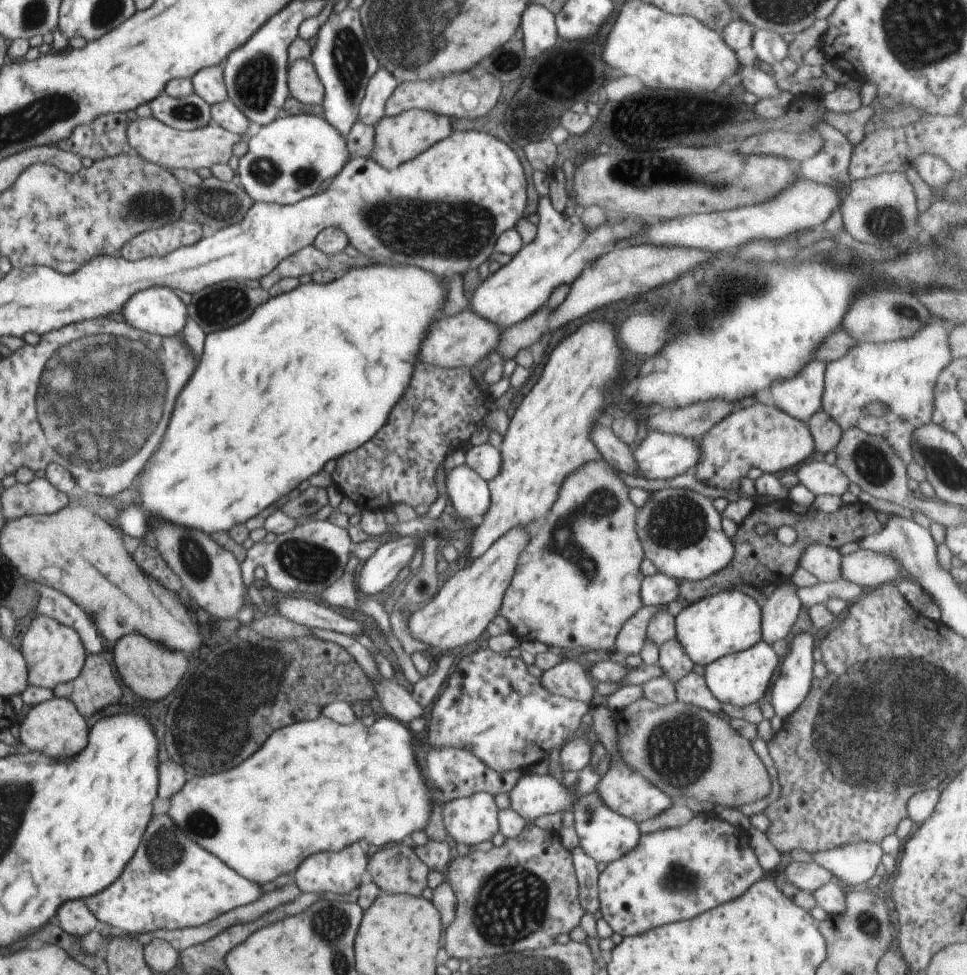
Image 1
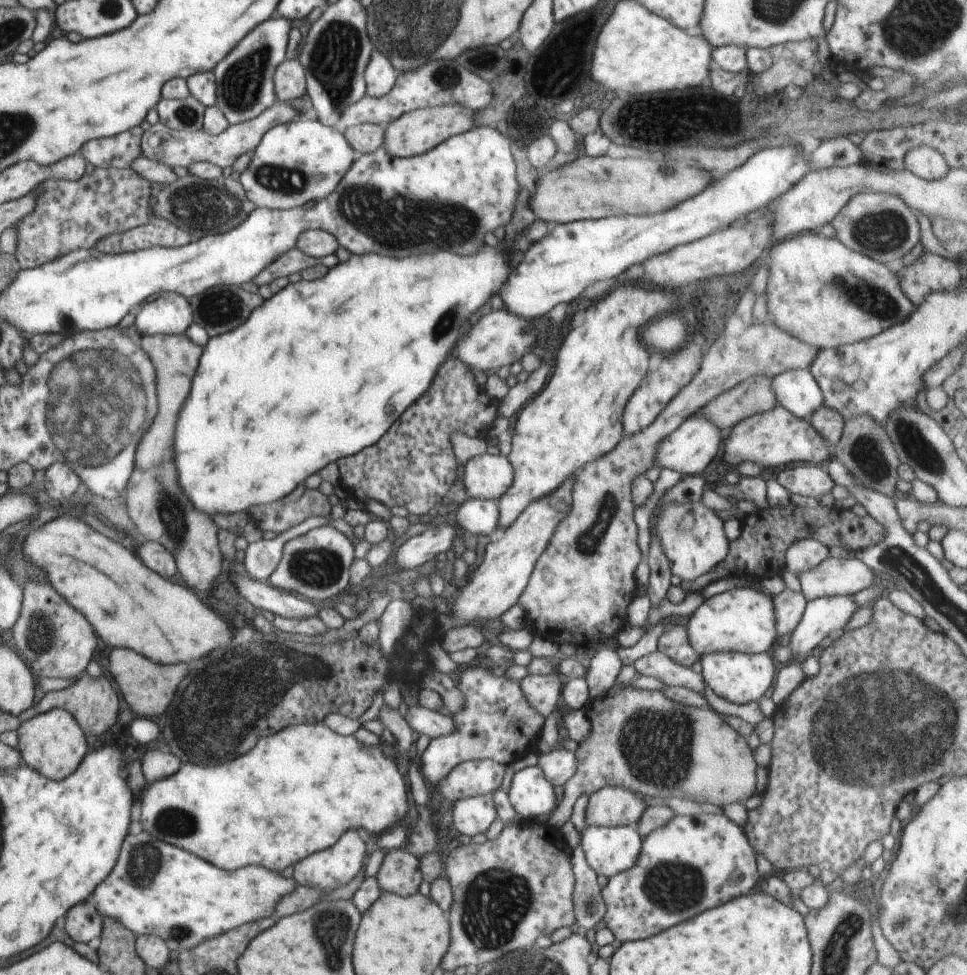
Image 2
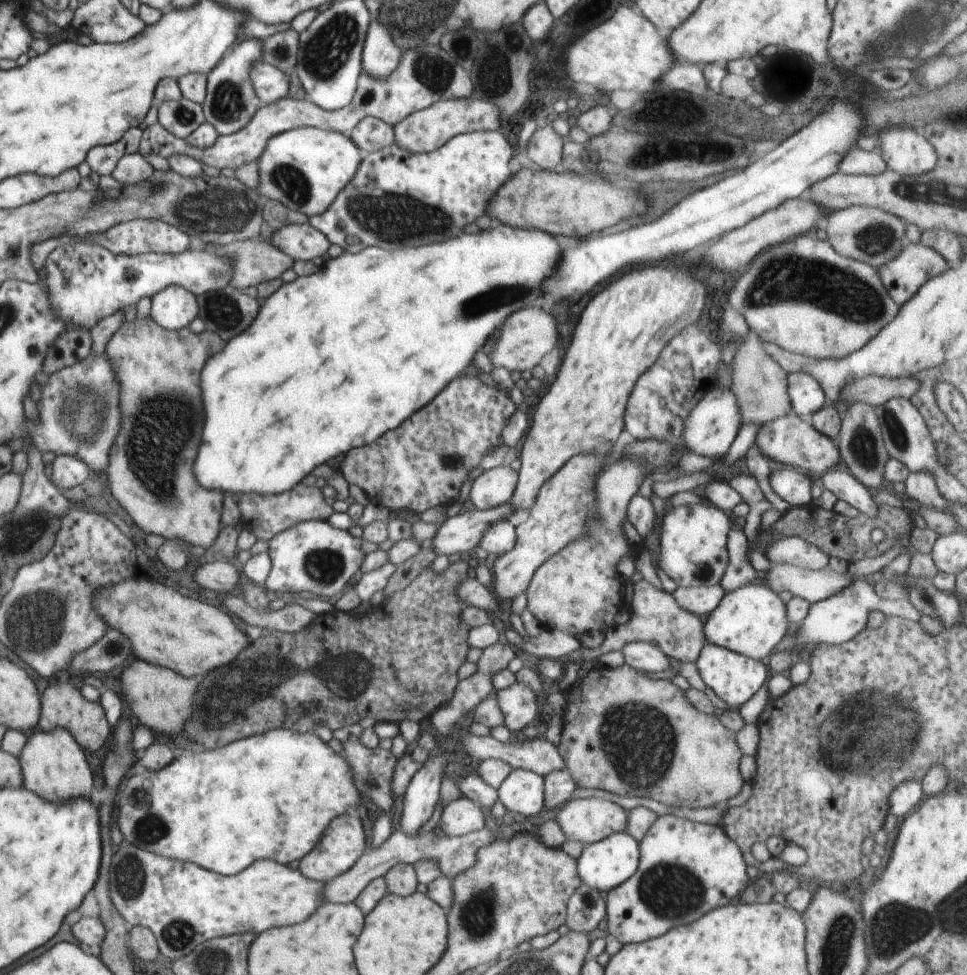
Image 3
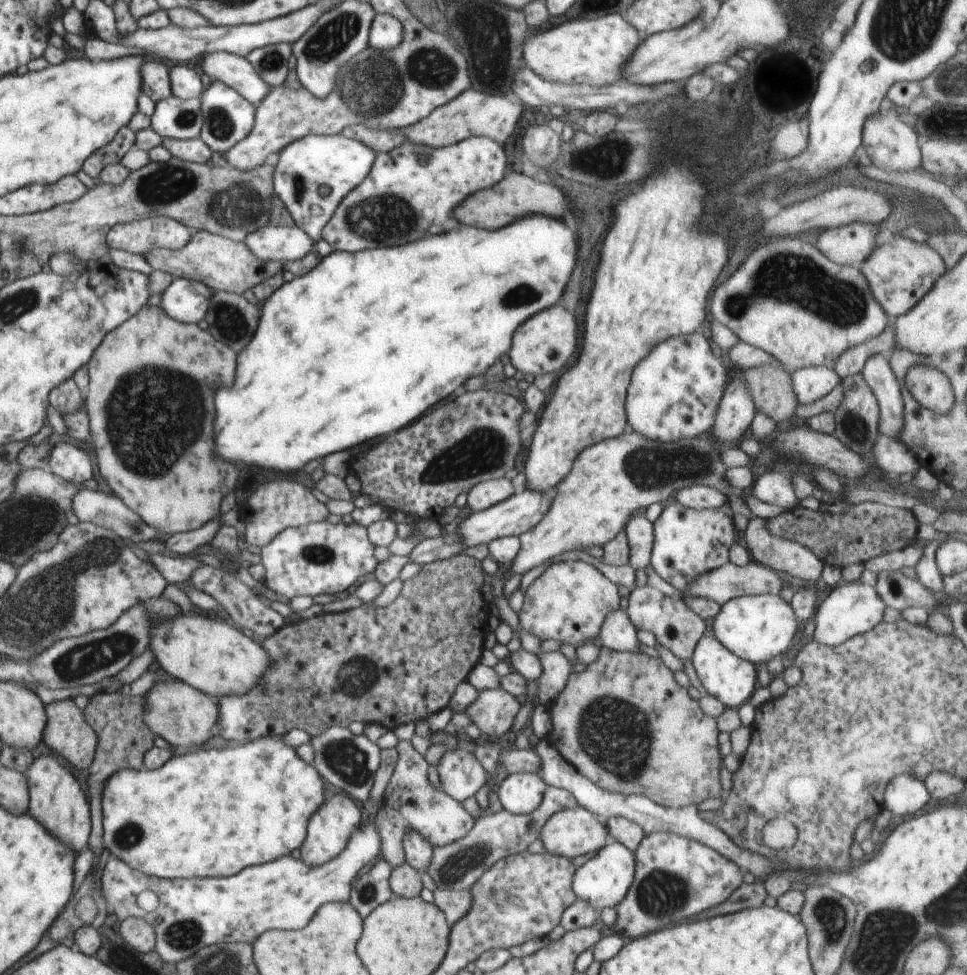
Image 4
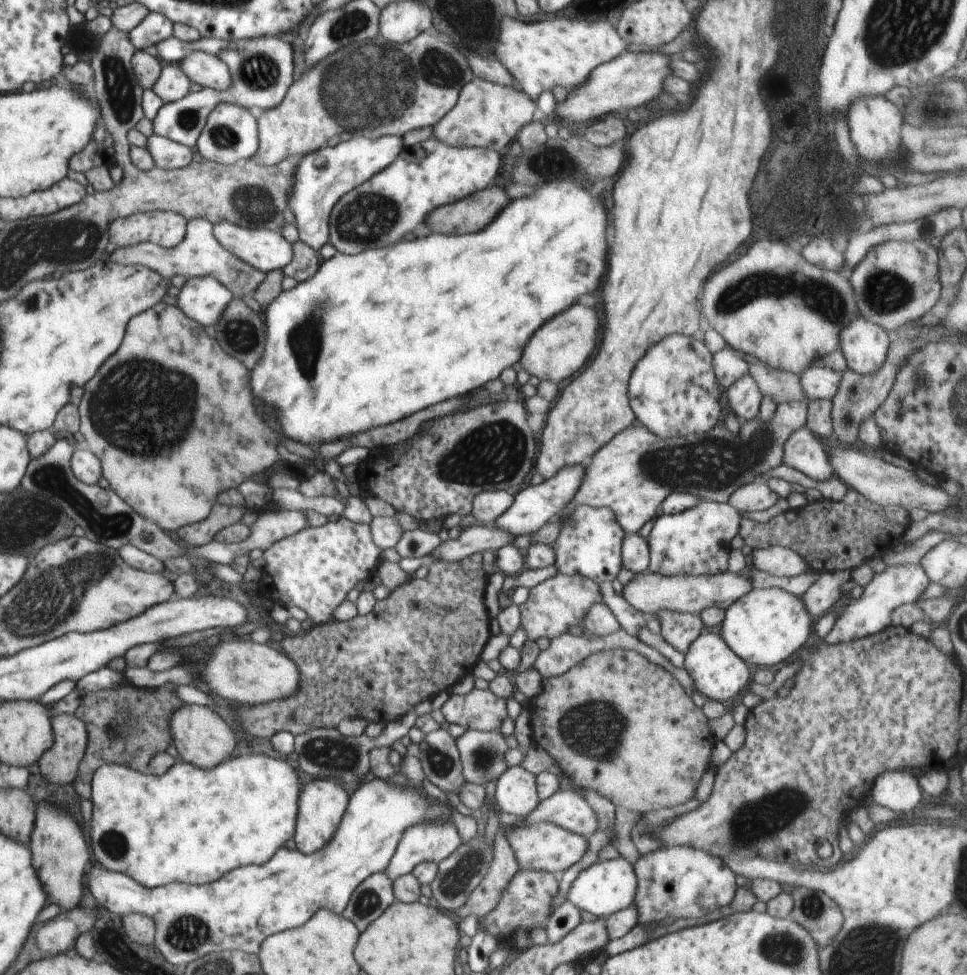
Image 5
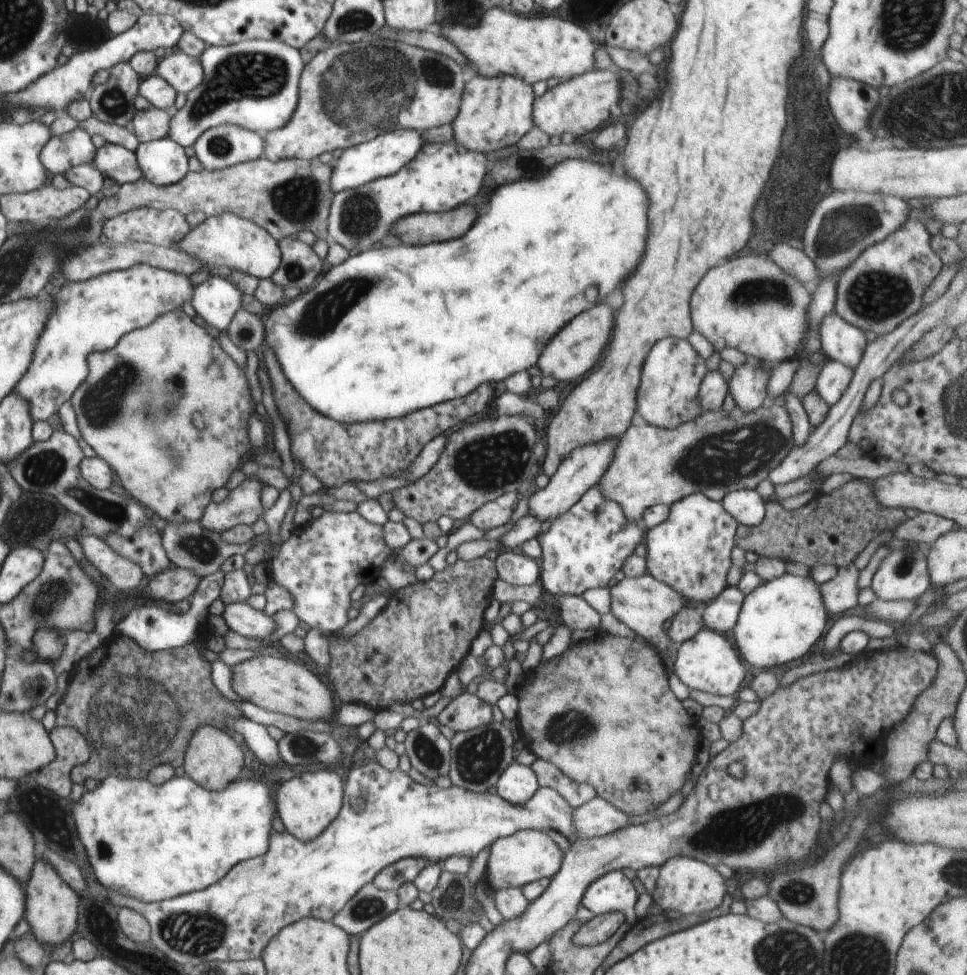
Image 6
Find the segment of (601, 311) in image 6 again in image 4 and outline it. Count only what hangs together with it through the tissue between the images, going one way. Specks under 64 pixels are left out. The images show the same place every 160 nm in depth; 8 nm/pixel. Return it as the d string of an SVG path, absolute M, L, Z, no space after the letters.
M552 306L536 316L531 316L516 330L509 350L510 362L523 374L552 374L566 368L578 350L578 322L564 306Z

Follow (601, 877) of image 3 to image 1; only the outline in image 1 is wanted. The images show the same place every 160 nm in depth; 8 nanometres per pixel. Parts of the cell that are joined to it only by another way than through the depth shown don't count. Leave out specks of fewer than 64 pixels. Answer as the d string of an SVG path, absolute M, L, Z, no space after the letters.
M596 789L590 795L577 800L572 812L575 816L574 825L579 836L579 845L597 863L614 862L636 848L641 835L639 824L631 818L620 816L616 811L609 809L598 796Z

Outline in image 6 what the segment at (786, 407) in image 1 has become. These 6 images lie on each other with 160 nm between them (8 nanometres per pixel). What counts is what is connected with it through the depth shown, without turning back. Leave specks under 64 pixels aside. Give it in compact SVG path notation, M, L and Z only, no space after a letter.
M828 359L817 378L814 391L830 406L837 404L854 376L852 368Z

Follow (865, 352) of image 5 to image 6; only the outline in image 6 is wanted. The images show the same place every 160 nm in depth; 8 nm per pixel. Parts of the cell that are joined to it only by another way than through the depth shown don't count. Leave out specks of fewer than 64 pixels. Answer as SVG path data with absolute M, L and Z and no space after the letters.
M828 314L819 327L821 349L826 357L852 368L854 371L868 346L864 330L846 322L838 314Z

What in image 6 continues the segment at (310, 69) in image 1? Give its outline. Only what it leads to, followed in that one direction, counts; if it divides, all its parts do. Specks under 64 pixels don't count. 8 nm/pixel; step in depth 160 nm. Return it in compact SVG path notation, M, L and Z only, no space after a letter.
M175 49L159 60L155 75L164 78L176 92L188 95L204 82L204 66L198 56Z

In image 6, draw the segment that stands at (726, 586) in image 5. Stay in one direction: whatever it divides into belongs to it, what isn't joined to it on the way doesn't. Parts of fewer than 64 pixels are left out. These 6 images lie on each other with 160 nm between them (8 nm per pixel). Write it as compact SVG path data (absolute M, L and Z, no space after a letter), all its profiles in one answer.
M645 573L639 578L625 577L616 586L612 586L610 594L611 614L614 614L622 624L626 624L630 630L634 630L638 636L642 636L650 644L654 644L662 654L668 654L670 658L676 657L677 646L672 644L668 631L663 629L663 624L666 620L673 619L684 606L692 604L686 596L682 597L682 592L656 580L652 574Z

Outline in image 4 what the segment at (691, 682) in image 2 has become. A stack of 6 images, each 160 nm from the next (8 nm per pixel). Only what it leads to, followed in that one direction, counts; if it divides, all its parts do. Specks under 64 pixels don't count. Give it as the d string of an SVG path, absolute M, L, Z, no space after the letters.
M618 607L604 617L601 624L597 642L615 651L640 653L637 630L632 624L626 610Z

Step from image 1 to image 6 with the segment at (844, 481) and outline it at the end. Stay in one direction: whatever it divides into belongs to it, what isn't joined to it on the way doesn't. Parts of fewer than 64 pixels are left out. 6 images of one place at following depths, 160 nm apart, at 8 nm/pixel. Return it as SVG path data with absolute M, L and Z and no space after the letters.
M745 489L730 492L722 501L722 506L726 508L726 512L730 516L736 518L738 525L746 524L746 526L757 526L765 518L766 500L755 489Z

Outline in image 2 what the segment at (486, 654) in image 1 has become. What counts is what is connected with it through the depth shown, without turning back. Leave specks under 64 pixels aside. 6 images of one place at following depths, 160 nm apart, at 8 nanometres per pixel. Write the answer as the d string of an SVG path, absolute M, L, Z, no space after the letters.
M479 660L470 664L465 671L461 672L462 678L459 684L460 690L465 696L465 707L453 715L453 723L457 724L457 731L450 733L447 737L432 739L421 754L422 774L435 787L435 790L439 786L439 782L444 780L460 763L490 759L506 766L506 764L529 754L530 746L536 742L535 738L544 726L545 718L529 705L527 698L524 698L523 692L519 689L518 681L511 681L505 674L494 676L492 668L482 666Z

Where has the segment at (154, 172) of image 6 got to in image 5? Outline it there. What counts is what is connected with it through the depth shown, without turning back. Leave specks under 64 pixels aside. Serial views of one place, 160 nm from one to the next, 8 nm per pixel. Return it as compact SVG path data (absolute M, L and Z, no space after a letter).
M160 135L147 137L145 148L149 150L155 166L164 170L181 169L192 162L191 148Z

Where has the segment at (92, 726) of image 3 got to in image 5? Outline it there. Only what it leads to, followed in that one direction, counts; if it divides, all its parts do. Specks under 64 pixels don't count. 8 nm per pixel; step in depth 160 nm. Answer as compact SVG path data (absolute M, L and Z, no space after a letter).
M69 714L51 717L54 742L37 762L40 774L52 784L64 786L76 778L88 744L84 721Z

